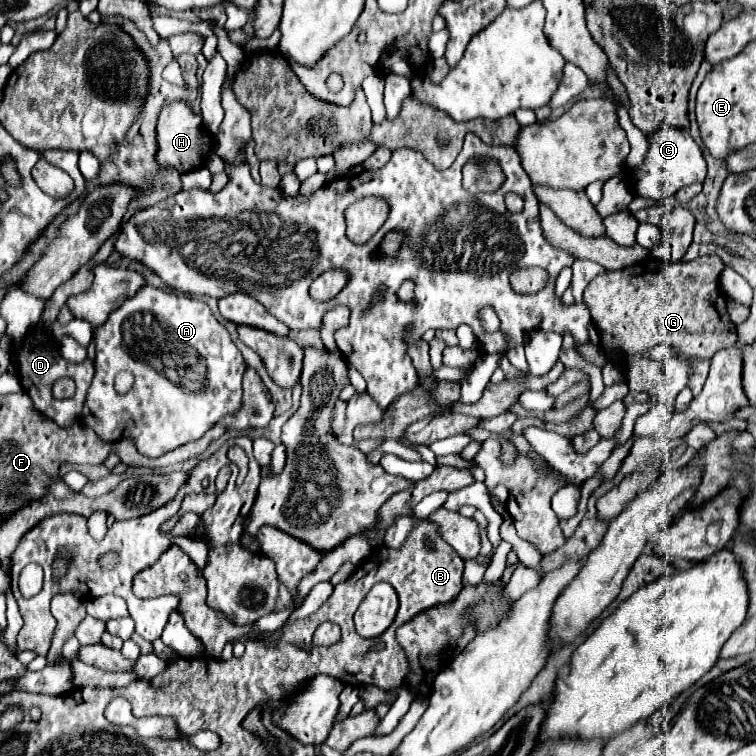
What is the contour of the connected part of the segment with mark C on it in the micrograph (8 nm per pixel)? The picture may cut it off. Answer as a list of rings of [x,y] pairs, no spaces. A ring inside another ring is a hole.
[[[660,124],[658,130],[646,138],[648,138],[648,152],[644,156],[644,162],[638,168],[630,170],[630,174],[626,174],[626,166],[622,168],[624,180],[628,184],[632,182],[630,186],[636,196],[650,198],[650,200],[664,200],[664,198],[674,196],[682,186],[704,181],[707,174],[707,164],[702,158],[702,150],[698,148],[698,144],[692,140],[692,136],[686,130],[678,130],[674,126]],[[686,164],[696,164],[692,174],[688,172],[690,168]]]

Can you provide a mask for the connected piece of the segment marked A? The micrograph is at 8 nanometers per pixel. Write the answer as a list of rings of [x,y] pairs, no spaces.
[[[144,286],[134,298],[126,300],[116,312],[112,312],[112,316],[106,320],[106,324],[98,326],[94,332],[96,332],[96,374],[94,374],[94,380],[92,380],[92,384],[90,384],[88,392],[86,392],[86,402],[84,404],[90,410],[92,418],[96,418],[106,428],[104,432],[96,434],[102,442],[112,444],[112,442],[120,442],[120,440],[128,438],[128,440],[134,442],[136,450],[142,456],[160,458],[166,452],[172,452],[172,450],[176,450],[176,448],[180,448],[180,446],[184,446],[184,444],[188,444],[192,440],[202,438],[204,432],[210,430],[222,416],[234,414],[240,408],[240,402],[242,402],[242,374],[246,372],[246,362],[244,362],[240,350],[230,340],[228,330],[212,316],[210,308],[204,302],[192,300],[188,296],[176,296],[176,294],[158,290],[154,286]]]

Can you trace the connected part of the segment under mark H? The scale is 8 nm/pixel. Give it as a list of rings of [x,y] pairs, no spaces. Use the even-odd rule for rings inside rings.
[[[186,100],[166,102],[162,106],[156,124],[156,142],[158,142],[156,162],[160,166],[174,168],[178,174],[186,174],[192,168],[196,170],[204,166],[204,158],[208,154],[208,142],[210,142],[210,150],[214,150],[214,136],[204,128],[202,114],[194,114]]]

